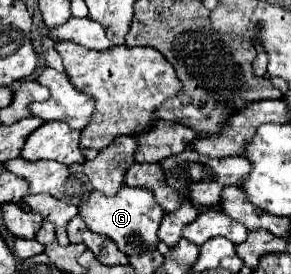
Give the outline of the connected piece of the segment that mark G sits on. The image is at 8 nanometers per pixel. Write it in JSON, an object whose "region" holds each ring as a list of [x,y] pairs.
{"region":[[[123,186],[111,198],[103,196],[101,192],[91,192],[89,200],[79,208],[79,214],[83,216],[85,224],[93,232],[111,238],[117,244],[117,248],[127,256],[157,250],[157,244],[159,244],[157,230],[159,230],[159,224],[161,224],[161,220],[165,216],[163,208],[157,204],[151,190],[147,190],[147,188],[131,188],[131,186]]]}

